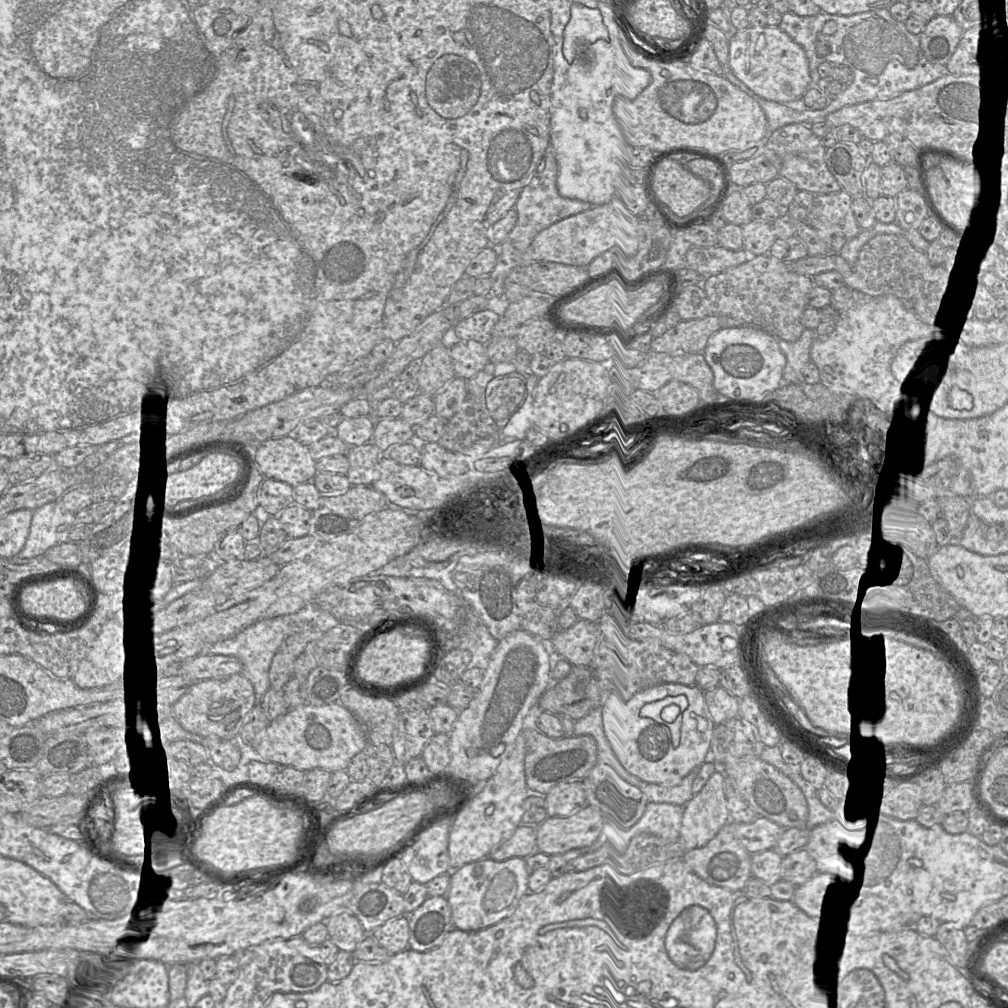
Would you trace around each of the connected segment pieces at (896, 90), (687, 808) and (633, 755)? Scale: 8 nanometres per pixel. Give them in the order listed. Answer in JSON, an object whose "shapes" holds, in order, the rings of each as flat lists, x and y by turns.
{"shapes":[[[879,8,854,15,818,13,800,16,792,12,782,14,778,26,805,51,811,66,812,85,823,91,826,78,820,78,818,67,821,62,836,62,849,67,853,73,852,83,823,109,808,109,803,100,786,103,767,100,755,94,755,100,763,109,769,133,783,126,802,123,811,125,825,122,826,117,845,106,876,99,891,98,902,92,920,88,947,74,946,66,929,61,920,44,919,35,908,31,905,22,893,17,888,8]],[[722,770,715,771,704,787,684,806,680,837,687,851,707,844,729,822,729,811,724,794,724,781,725,775]],[[680,684,656,685,639,691,628,701,621,700,615,693,604,693,604,699,602,701,601,707,602,707,604,733,614,754,618,758,621,765,630,774,636,776,640,780,643,780,648,783,654,783,654,784,678,781,681,778,688,775,689,773,691,773,693,770,695,770,700,764,702,764,706,760,707,754,710,749,710,743,711,743,711,738,712,738,715,724,712,721,706,706,704,691,701,690,696,685,694,686,685,686]]]}

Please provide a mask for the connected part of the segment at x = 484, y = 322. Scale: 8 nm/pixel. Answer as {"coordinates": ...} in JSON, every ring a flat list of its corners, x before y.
{"coordinates":[[486,309,459,320,445,333,442,345,450,347,458,340,475,340,486,345,493,338,494,326,501,317,501,309]]}

